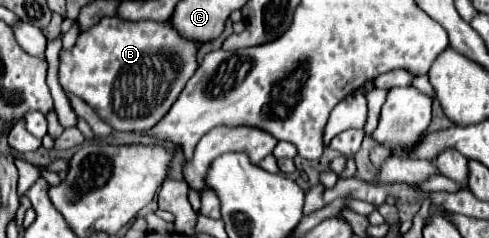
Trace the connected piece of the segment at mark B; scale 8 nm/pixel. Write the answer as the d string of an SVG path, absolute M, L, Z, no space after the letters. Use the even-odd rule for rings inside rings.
M103 17L97 25L77 37L77 43L71 51L61 51L59 81L63 91L69 91L87 101L87 105L115 131L147 131L149 127L155 127L163 115L167 115L185 83L195 73L197 49L197 43L181 39L167 21L131 23L117 17Z

